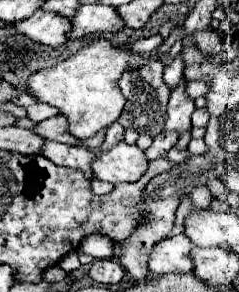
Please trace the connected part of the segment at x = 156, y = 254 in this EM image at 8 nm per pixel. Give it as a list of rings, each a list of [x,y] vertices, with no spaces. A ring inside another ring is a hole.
[[[183,233],[161,239],[159,243],[155,243],[155,247],[149,253],[149,271],[153,275],[165,275],[165,273],[173,273],[173,271],[181,271],[181,273],[193,271],[193,261],[191,261],[189,251],[191,251],[191,241]]]

